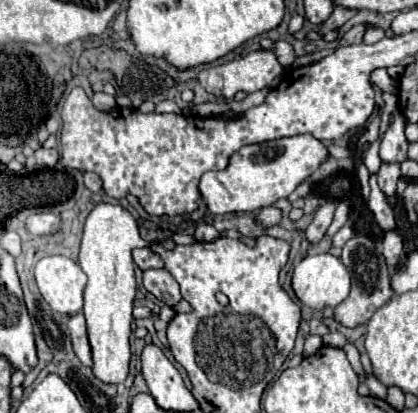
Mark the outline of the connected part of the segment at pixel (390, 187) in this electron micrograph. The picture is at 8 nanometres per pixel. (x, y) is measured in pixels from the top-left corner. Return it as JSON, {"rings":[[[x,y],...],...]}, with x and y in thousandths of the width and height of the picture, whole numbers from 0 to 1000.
{"rings":[[[914,395],[909,414],[904,414],[904,448],[928,477],[938,477],[947,467],[947,443],[952,443],[957,429],[962,429],[962,419],[957,419],[957,400],[952,395],[943,395],[943,400]]]}

